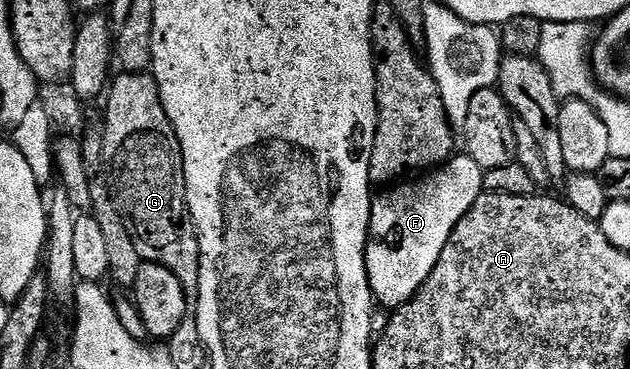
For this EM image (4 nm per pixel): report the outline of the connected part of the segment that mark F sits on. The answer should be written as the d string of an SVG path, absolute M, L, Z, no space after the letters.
M458 153L447 159L441 167L431 170L421 177L414 177L409 181L399 182L389 189L383 190L386 191L383 195L375 194L373 196L370 204L370 236L366 239L366 272L368 273L368 281L370 282L370 291L374 294L375 300L377 300L381 306L387 309L402 307L426 284L428 277L432 273L432 269L436 269L436 261L440 261L440 253L444 253L444 245L448 245L448 237L452 237L452 229L456 229L456 225L464 217L464 213L468 213L468 209L472 209L472 205L476 205L476 201L484 194L482 190L483 174L480 165L476 165L476 161L472 161L470 155Z

